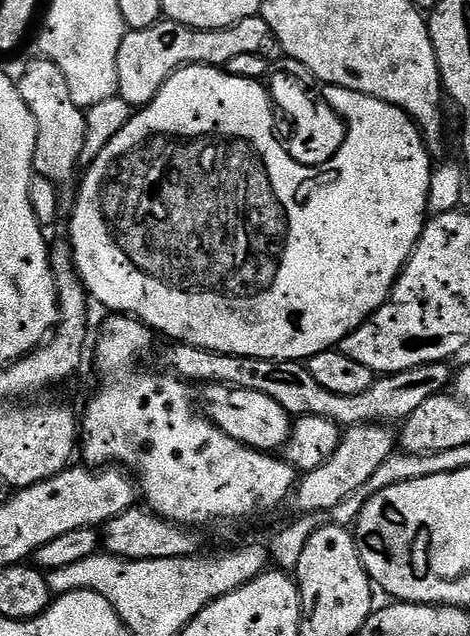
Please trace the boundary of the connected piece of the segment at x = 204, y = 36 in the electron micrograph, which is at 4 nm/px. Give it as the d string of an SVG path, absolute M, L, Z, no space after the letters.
M262 16L246 18L220 30L198 30L170 20L161 20L156 26L150 26L144 30L128 30L127 35L121 40L121 52L117 52L118 97L123 98L132 108L142 108L154 100L159 89L169 80L169 76L173 76L183 66L225 68L229 64L229 60L234 60L236 56L266 55L270 46L273 46L273 35L269 24Z

